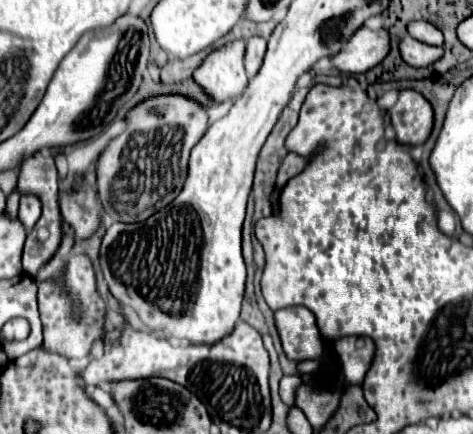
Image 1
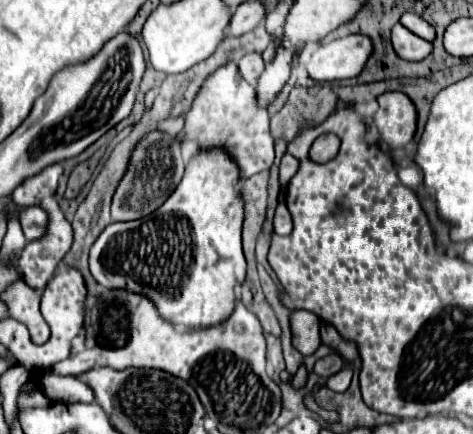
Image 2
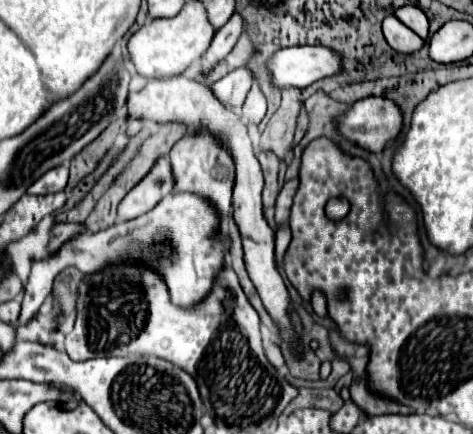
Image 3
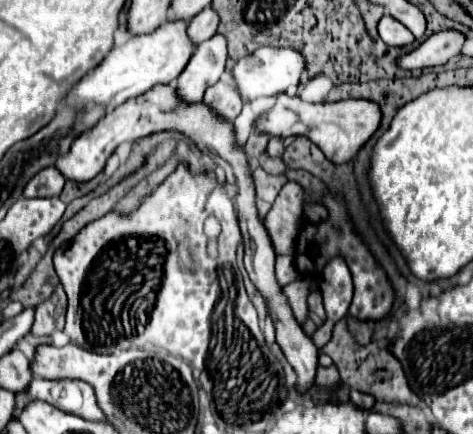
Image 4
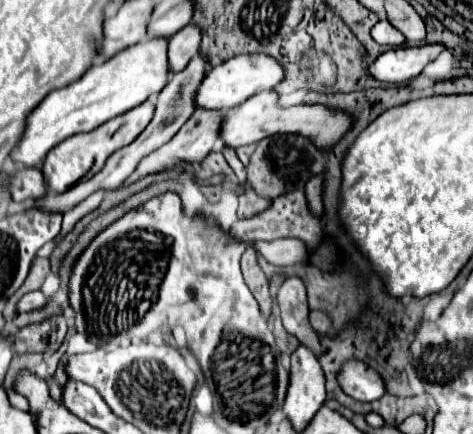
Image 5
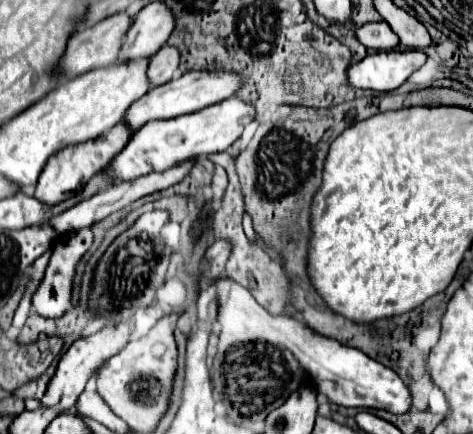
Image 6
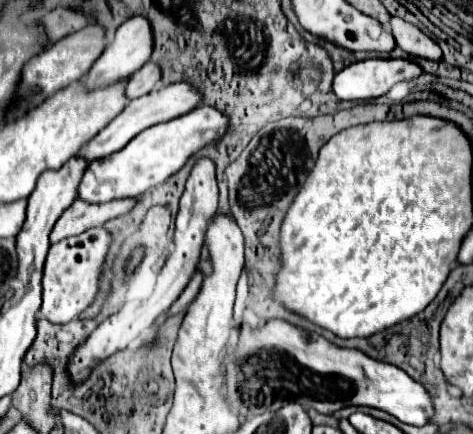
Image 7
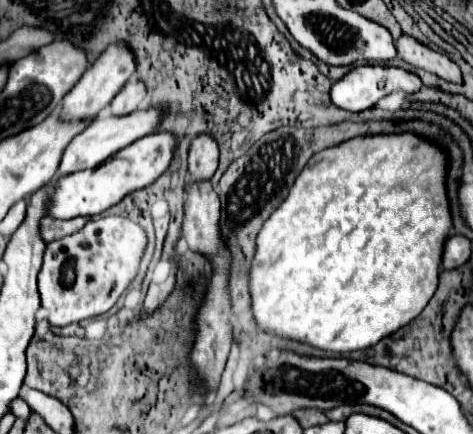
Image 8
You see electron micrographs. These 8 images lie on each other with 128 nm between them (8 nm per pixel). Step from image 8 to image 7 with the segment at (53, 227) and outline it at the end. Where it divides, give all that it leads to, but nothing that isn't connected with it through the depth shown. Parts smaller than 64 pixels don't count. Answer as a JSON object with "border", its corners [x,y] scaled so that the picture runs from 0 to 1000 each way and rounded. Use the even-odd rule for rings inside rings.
{"border":[[[161,461],[118,512],[110,530],[110,558],[127,558],[144,544],[165,544],[199,521],[220,521],[233,502],[245,502],[254,493],[266,493],[283,461],[237,461],[228,470],[178,470],[173,461]]]}

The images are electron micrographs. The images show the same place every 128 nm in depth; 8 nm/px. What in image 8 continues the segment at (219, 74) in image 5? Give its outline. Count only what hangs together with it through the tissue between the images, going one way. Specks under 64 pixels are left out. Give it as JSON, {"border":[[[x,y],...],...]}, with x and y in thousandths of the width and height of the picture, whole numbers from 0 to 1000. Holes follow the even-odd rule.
{"border":[[[326,249],[279,258],[279,267],[216,267],[216,272],[203,272],[169,309],[161,309],[156,323],[140,336],[140,346],[131,355],[131,369],[127,369],[123,401],[135,406],[135,401],[165,396],[165,392],[199,392],[199,387],[207,387],[216,373],[224,373],[249,346],[258,346],[271,332],[279,332],[283,323],[317,309],[330,295],[334,276],[338,276],[338,258],[326,253]]]}

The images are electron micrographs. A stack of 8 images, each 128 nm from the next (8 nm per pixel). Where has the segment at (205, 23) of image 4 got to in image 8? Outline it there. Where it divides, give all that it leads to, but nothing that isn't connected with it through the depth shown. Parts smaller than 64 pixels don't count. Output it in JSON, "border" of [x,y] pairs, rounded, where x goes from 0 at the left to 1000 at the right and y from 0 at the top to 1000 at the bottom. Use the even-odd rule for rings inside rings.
{"border":[[[275,184],[233,235],[233,263],[237,267],[271,267],[271,263],[304,249],[309,235],[313,235],[313,217],[309,217],[304,194]]]}

